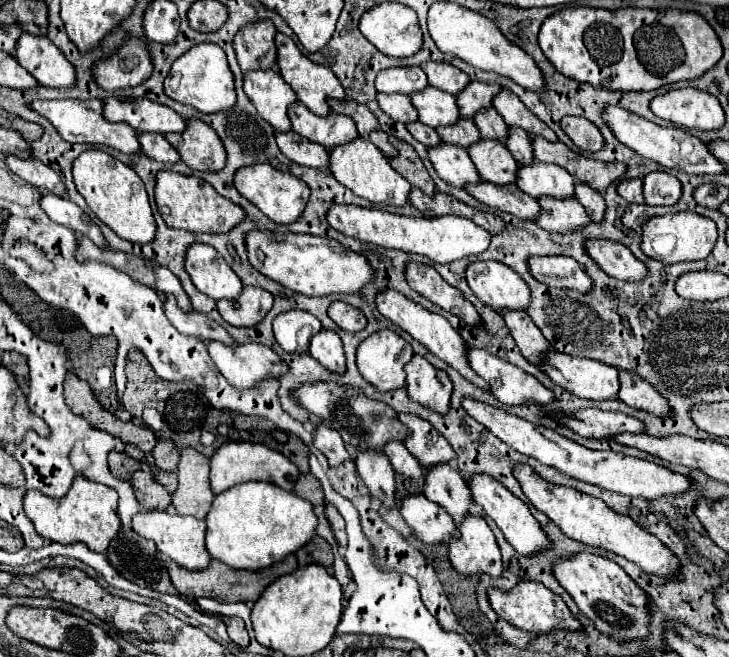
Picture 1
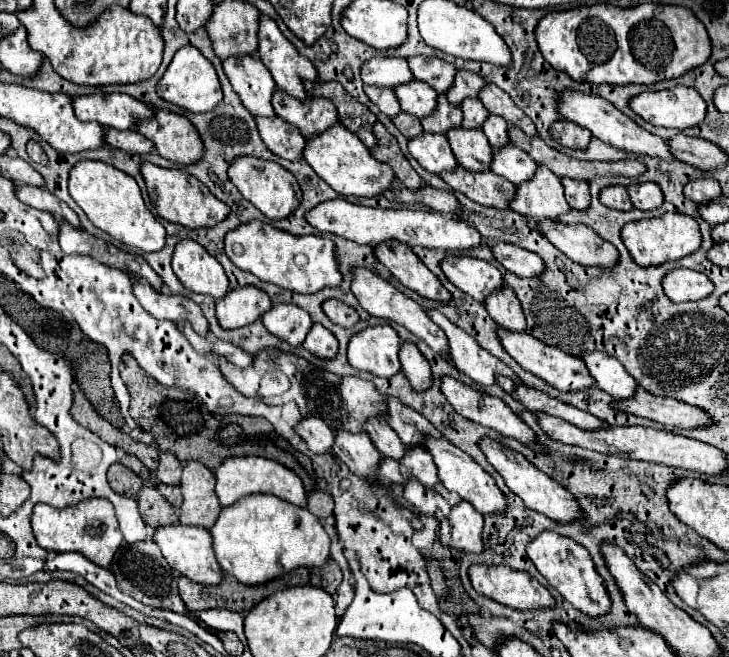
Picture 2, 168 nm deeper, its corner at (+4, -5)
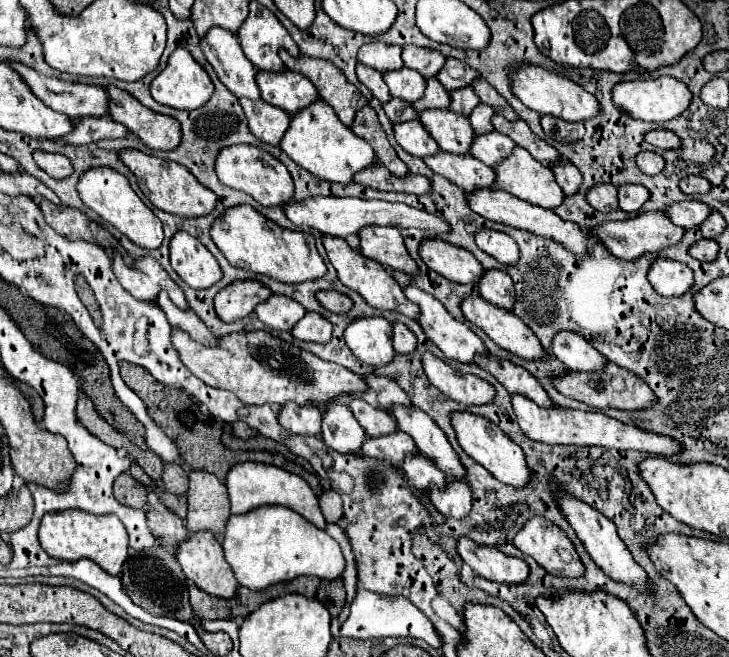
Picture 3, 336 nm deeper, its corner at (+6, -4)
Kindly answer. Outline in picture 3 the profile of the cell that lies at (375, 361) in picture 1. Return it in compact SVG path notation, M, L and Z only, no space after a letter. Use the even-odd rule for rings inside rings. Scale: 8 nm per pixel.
M364 317L352 321L344 331L346 345L364 363L380 367L394 359L392 325L384 317Z

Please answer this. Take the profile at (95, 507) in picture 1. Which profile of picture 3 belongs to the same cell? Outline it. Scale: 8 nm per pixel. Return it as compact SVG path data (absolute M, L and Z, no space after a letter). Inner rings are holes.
M60 511L50 513L40 525L40 545L42 549L60 561L80 561L90 559L98 563L110 575L120 575L124 561L128 559L128 533L116 515L90 515L86 511Z

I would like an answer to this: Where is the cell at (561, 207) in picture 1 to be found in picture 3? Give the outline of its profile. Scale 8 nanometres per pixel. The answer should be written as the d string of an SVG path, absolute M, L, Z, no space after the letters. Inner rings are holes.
M516 145L516 149L512 151L512 157L506 157L504 161L500 161L500 165L496 165L496 185L492 185L492 189L502 189L522 201L528 201L532 205L544 207L544 209L554 209L562 203L564 193L560 189L560 185L554 179L554 173L548 165L536 161L526 149L520 149Z

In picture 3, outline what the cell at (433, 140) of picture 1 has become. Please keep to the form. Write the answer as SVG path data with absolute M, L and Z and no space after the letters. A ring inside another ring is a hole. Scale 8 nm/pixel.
M392 97L388 103L384 103L384 111L388 115L388 119L392 123L400 123L400 121L410 121L414 117L418 117L416 109L412 105L408 105L408 101L400 101L396 97Z

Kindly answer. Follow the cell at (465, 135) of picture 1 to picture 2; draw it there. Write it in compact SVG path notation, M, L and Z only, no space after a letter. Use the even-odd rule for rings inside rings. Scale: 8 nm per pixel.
M438 96L436 112L422 120L424 132L430 134L446 134L450 128L460 128L460 124L462 124L462 110L458 106L448 104L446 96Z

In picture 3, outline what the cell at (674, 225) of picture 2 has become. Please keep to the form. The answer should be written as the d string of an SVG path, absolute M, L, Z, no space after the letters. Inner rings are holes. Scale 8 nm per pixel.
M654 211L654 213L640 213L640 215L636 215L632 219L624 219L624 221L604 221L604 225L596 225L596 227L588 229L588 233L592 237L596 237L598 241L602 241L604 247L608 251L612 251L612 255L616 255L618 259L632 261L644 253L654 253L658 249L680 243L684 229L674 225L662 211Z

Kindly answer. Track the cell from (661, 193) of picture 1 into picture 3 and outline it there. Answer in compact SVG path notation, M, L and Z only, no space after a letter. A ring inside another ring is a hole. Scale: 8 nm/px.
M620 185L618 187L618 207L626 213L638 213L648 201L650 193L642 185Z

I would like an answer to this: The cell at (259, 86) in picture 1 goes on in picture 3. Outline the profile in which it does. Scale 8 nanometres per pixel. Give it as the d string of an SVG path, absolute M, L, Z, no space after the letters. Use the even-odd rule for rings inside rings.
M212 27L204 35L204 39L200 39L200 47L208 63L214 67L218 79L236 97L260 99L260 89L254 81L256 67L244 57L234 33Z

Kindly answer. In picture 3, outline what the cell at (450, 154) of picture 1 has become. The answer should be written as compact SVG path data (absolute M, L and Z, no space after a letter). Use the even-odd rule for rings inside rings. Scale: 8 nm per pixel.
M418 119L394 125L394 137L398 145L414 157L426 157L440 151L436 141L430 137L430 133L422 127Z

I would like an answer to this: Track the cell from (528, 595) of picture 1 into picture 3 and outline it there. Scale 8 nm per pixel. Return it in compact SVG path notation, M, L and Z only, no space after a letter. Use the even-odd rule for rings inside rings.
M470 537L458 539L458 553L474 569L476 575L490 581L522 583L530 573L524 559L510 557L496 547L476 545L476 541L472 541Z

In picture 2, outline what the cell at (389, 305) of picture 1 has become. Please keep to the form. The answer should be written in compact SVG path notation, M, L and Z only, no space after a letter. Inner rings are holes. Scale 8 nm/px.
M364 268L354 270L352 292L354 292L354 296L358 298L360 306L362 306L370 316L378 316L378 318L384 318L384 320L398 322L400 326L404 326L406 330L410 330L414 336L422 338L422 340L432 348L434 354L442 356L450 366L454 366L454 364L450 362L450 356L446 354L446 334L444 334L444 330L440 330L440 326L430 320L430 316L424 312L424 308L422 308L418 302L410 300L410 298L404 296L400 290L396 290L392 284L388 284L384 278L376 276L374 272L364 270Z

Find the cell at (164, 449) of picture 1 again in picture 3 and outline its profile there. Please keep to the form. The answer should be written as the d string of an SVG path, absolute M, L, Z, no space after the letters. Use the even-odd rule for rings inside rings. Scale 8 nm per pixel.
M176 463L166 465L162 481L164 481L164 489L168 493L186 495L186 491L188 491L188 473L182 465L176 465Z

